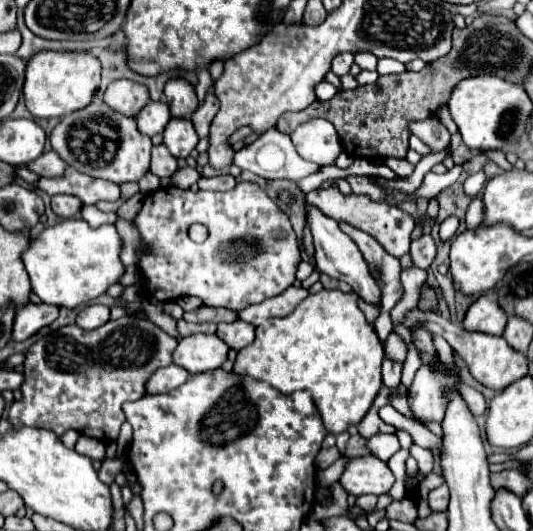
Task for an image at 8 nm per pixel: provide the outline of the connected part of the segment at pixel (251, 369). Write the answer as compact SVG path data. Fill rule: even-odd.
M341 290L309 294L289 316L257 326L255 340L237 352L233 372L263 380L283 394L309 390L329 434L359 424L381 388L383 344L357 308L357 296Z

